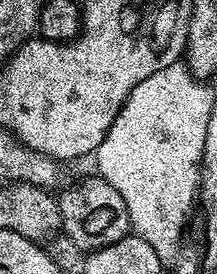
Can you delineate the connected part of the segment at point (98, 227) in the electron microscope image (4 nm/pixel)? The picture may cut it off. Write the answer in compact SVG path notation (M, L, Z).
M102 177L94 178L83 179L72 187L64 186L57 195L62 234L71 238L73 245L77 245L85 253L113 245L127 237L131 231L129 209L125 209L125 200L121 193L117 193L117 189L113 189L113 185L109 185L109 181Z

